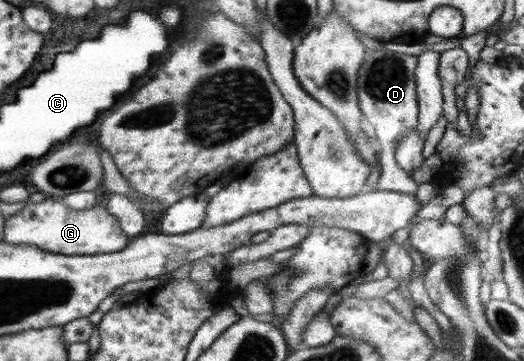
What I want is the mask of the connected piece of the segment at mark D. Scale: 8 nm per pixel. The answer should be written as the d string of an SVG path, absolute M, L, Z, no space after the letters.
M368 50L357 75L357 94L361 115L375 129L380 177L378 190L398 191L415 196L418 185L398 164L395 151L402 138L418 125L419 105L415 82L417 56L391 51Z

